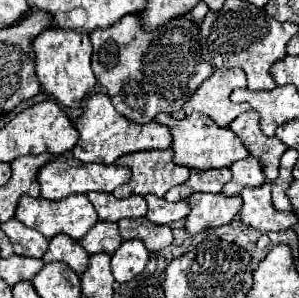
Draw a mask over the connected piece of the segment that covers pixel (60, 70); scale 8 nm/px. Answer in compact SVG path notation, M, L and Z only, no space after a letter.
M48 28L46 32L40 32L34 38L32 48L36 54L36 76L44 86L44 90L50 96L54 96L62 106L72 110L78 108L96 84L94 72L90 70L90 56L92 56L90 36L86 32L76 32L76 30Z

